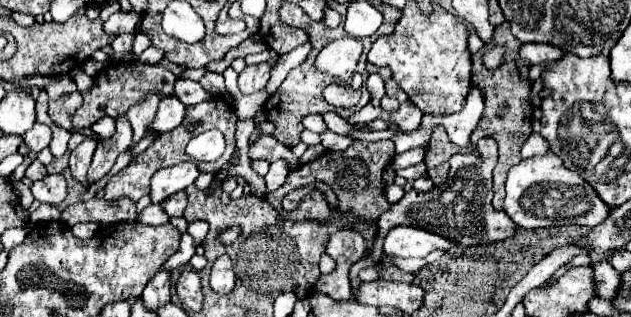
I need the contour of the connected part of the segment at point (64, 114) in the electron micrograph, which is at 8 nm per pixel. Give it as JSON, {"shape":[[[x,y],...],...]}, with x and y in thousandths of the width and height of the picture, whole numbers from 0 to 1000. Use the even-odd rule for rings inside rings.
{"shape":[[[127,287],[111,293],[108,312],[76,312],[76,363],[79,363],[79,375],[82,375],[92,401],[114,407],[111,356],[114,356],[117,344],[124,344],[127,319],[130,319]]]}

